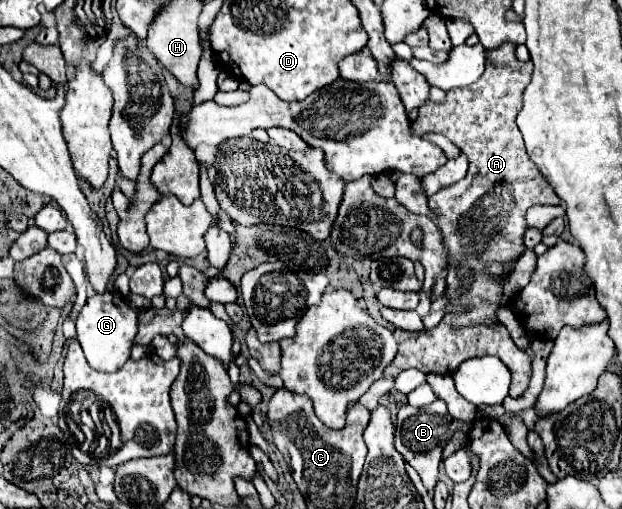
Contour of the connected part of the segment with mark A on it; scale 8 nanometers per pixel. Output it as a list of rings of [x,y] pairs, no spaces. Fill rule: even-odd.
[[[515,44],[487,50],[487,58],[487,68],[475,84],[449,90],[443,104],[427,102],[421,106],[421,112],[411,126],[411,132],[417,136],[423,132],[439,132],[447,138],[475,138],[463,140],[463,144],[475,144],[465,146],[475,152],[475,164],[469,164],[467,176],[447,192],[437,192],[429,198],[429,208],[435,212],[435,224],[443,234],[449,256],[445,288],[449,300],[445,306],[447,312],[433,330],[423,330],[399,344],[397,356],[387,368],[387,376],[407,368],[445,376],[453,374],[473,356],[499,356],[511,370],[509,396],[517,398],[527,390],[531,360],[525,350],[519,350],[513,344],[507,328],[495,318],[503,298],[501,280],[485,276],[485,268],[487,264],[497,262],[509,272],[509,264],[525,252],[523,234],[527,230],[527,208],[533,204],[561,204],[561,200],[529,160],[521,132],[515,124],[515,116],[523,106],[521,94],[531,80],[533,64],[515,58]]]

